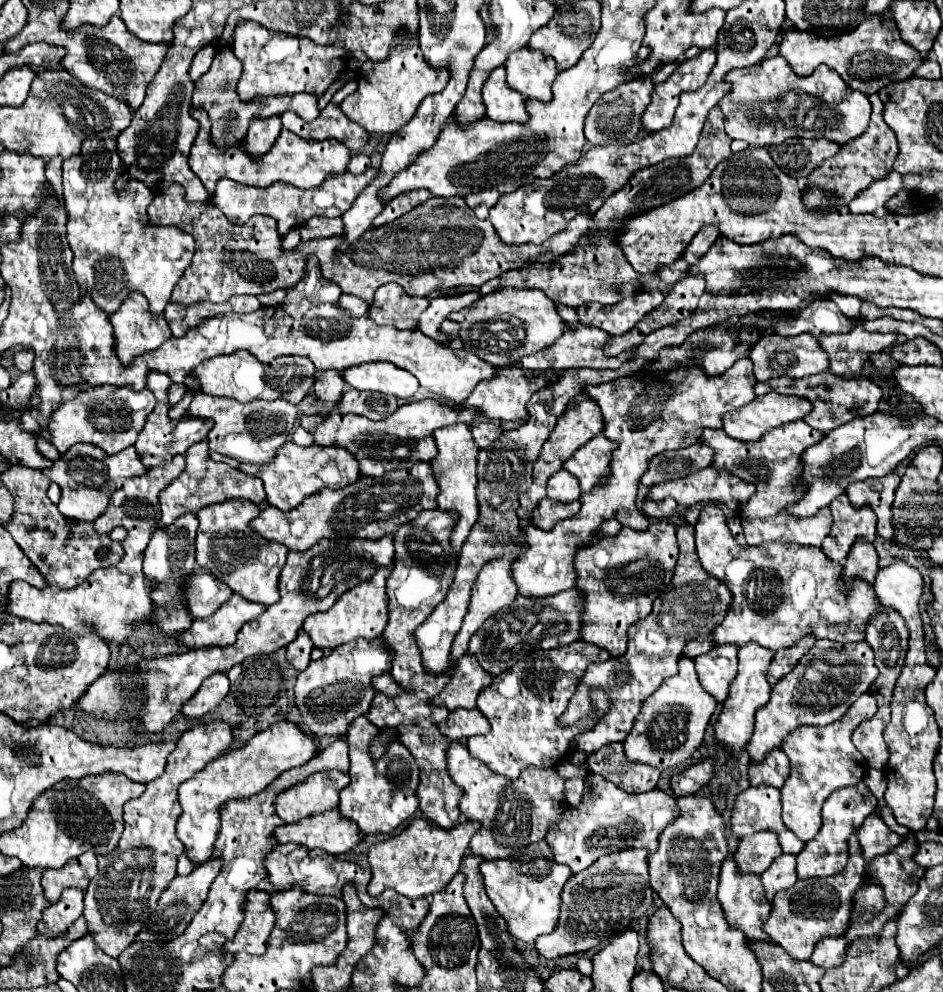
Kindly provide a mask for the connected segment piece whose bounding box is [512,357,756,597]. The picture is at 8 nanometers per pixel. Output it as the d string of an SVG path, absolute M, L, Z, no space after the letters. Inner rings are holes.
M738 359L726 373L718 375L718 377L710 377L706 375L706 371L702 371L700 365L682 365L678 369L670 369L666 373L652 373L652 371L640 371L610 383L602 383L602 385L590 385L586 387L586 395L590 395L602 409L604 415L604 435L614 441L618 447L612 453L612 477L604 481L604 485L600 489L594 489L586 495L580 497L580 511L564 521L558 521L554 525L552 531L542 531L534 525L524 527L524 535L526 535L526 549L524 555L518 557L512 565L512 579L518 587L518 595L524 597L548 597L560 591L566 591L570 587L574 587L576 583L576 573L574 573L574 551L578 547L590 545L594 541L594 531L600 527L600 523L604 519L618 519L622 525L632 527L632 529L648 529L648 519L638 511L636 507L636 495L638 495L638 483L642 473L648 469L648 461L650 457L666 451L666 449L682 449L688 445L698 443L702 429L710 427L710 429L720 429L722 427L722 417L728 411L734 411L750 401L754 401L756 393L754 393L754 385L756 385L756 377L752 373L752 361L746 359Z

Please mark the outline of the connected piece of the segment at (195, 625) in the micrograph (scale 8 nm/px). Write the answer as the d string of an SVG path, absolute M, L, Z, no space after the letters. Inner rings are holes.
M232 595L218 609L218 613L206 619L194 619L190 629L176 635L176 641L188 649L198 649L208 645L226 647L236 641L236 635L242 629L242 625L258 617L264 609L266 607L258 603L250 603L244 597Z

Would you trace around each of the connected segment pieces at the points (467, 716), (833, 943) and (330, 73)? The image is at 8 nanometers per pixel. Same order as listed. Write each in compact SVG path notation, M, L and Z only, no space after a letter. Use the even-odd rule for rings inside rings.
M456 709L450 711L448 719L440 723L440 731L452 739L468 739L472 735L484 735L490 731L490 723L486 721L486 717L478 711L478 709Z
M828 937L828 939L822 939L818 941L810 961L824 967L824 969L830 969L830 967L838 967L842 963L842 957L844 957L844 949L848 947L848 941L844 937Z
M238 21L232 51L244 65L242 77L236 85L236 93L242 101L270 95L294 95L298 91L322 97L350 63L350 55L342 43L316 45L306 37L276 33L254 21Z

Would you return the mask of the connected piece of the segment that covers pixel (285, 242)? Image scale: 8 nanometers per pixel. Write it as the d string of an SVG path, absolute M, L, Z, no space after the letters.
M292 229L292 231L282 239L282 251L284 251L286 255L290 255L290 253L296 251L298 245L300 245L300 233L298 233L298 229Z

